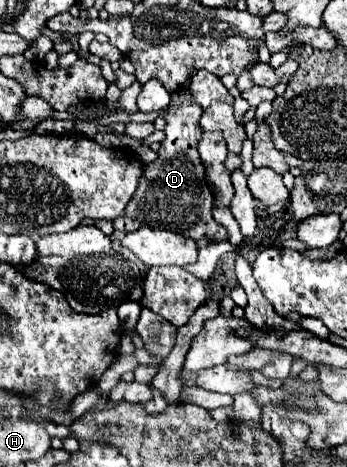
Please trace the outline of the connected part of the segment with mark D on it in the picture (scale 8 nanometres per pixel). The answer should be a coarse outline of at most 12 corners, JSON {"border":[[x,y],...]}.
{"border":[[184,90],[116,234],[140,226],[214,242],[198,156],[202,108]]}

